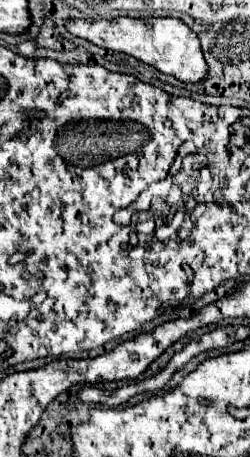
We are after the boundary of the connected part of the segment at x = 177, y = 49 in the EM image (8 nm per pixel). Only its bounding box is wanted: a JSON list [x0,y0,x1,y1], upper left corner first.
[66,18,208,84]

